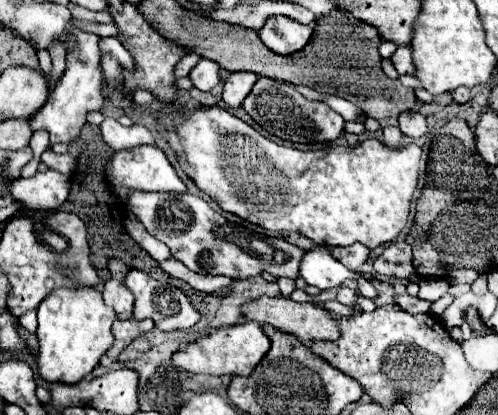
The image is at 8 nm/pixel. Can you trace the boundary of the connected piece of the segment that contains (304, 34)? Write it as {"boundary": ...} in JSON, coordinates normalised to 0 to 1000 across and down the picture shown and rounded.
{"boundary":[[[542,39],[518,82],[542,120],[558,130],[586,130],[606,120],[618,106],[627,87],[627,67],[598,58],[586,43]]]}

